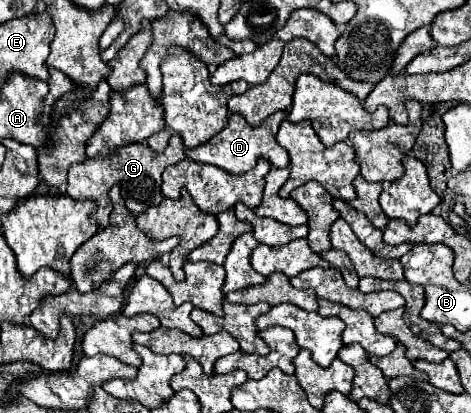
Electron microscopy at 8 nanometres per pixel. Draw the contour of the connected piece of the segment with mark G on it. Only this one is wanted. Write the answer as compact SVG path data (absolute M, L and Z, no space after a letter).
M174 135L168 143L168 147L162 151L162 153L156 153L152 151L148 145L142 145L142 143L132 143L132 145L126 145L122 149L118 149L116 153L112 153L108 159L86 159L84 163L76 163L70 167L68 171L68 195L76 201L82 201L82 199L92 199L96 203L96 209L92 211L92 219L98 223L98 227L106 227L108 225L108 215L112 211L112 203L108 199L108 191L114 187L114 185L120 185L120 191L122 191L122 197L126 201L126 207L134 213L134 215L140 215L144 213L148 207L156 207L162 203L162 191L160 191L160 185L162 185L162 171L168 167L168 165L174 165L178 163L180 159L184 159L186 153L184 153L184 143L178 135Z

